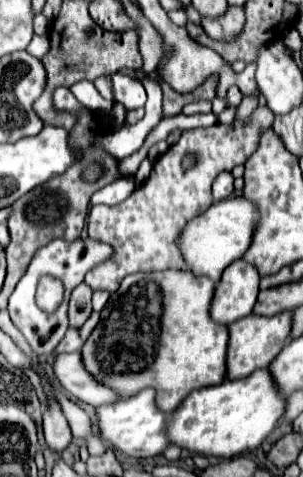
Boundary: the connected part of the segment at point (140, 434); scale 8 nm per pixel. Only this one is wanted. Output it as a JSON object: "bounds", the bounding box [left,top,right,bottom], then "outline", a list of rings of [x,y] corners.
{"bounds":[96,389,170,459],"outline":[[[144,389],[128,399],[96,407],[96,427],[100,437],[110,447],[136,459],[160,455],[160,451],[170,445],[166,437],[166,419],[168,417],[154,405],[154,389]]]}

